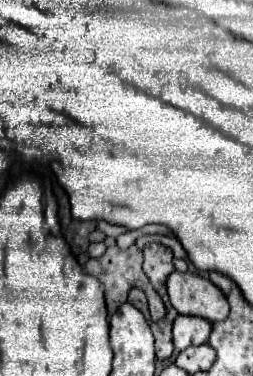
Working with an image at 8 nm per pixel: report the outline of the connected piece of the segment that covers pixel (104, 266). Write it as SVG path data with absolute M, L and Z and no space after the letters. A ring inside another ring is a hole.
M131 246L129 250L119 250L119 248L109 248L103 256L95 258L95 260L89 260L85 264L85 272L95 276L101 284L103 284L103 290L105 290L105 304L107 304L107 312L113 314L117 312L119 304L123 304L127 300L127 294L133 286L141 288L145 294L147 294L147 300L149 300L149 310L151 310L151 316L153 318L161 318L165 316L165 306L159 298L159 294L153 290L153 286L149 284L145 272L141 270L141 262L143 262L143 256L141 256L141 250L137 246Z

